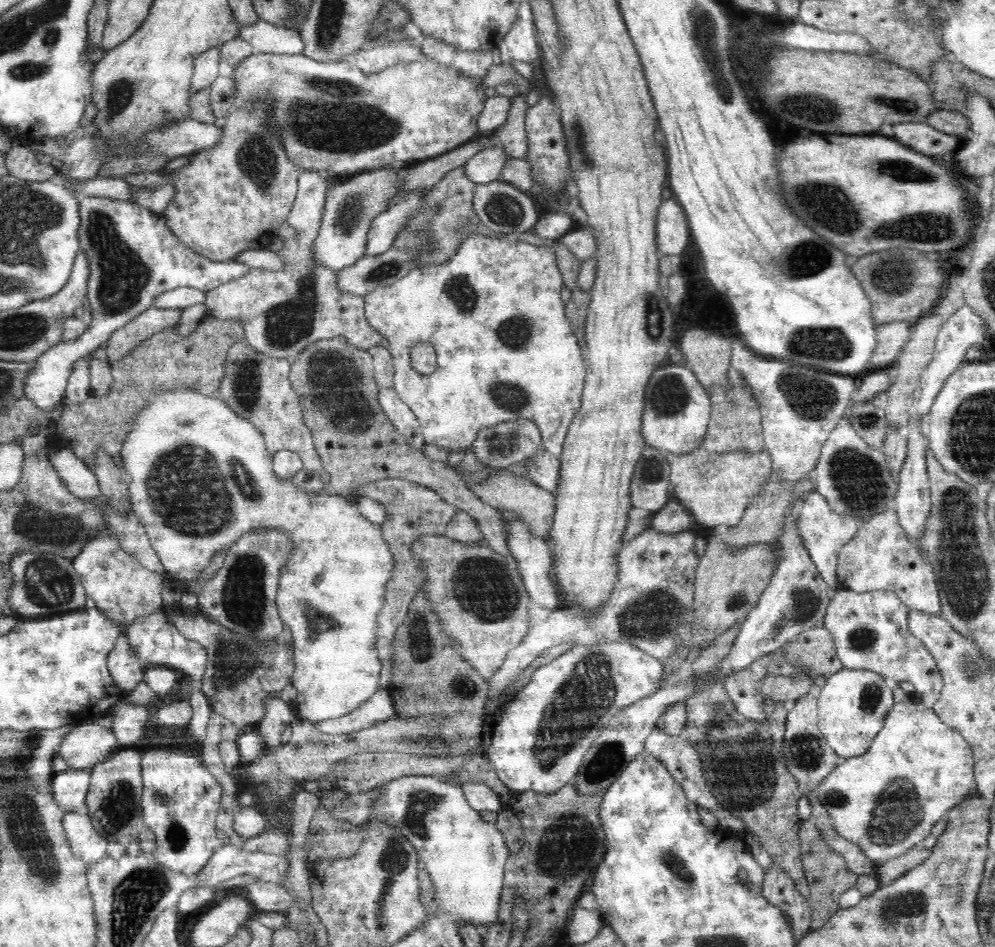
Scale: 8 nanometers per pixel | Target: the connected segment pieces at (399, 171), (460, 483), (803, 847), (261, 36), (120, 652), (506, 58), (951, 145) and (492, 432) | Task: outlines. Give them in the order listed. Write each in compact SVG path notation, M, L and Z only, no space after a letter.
M393 165L332 179L321 227L312 245L313 260L318 265L337 271L353 266L360 257L365 256L372 219L388 210L389 202L401 187L401 176L405 170L404 165Z
M335 337L310 344L291 360L289 379L292 388L300 398L300 407L304 411L304 424L312 430L313 443L317 448L324 470L329 474L329 482L326 484L324 492L333 495L353 495L358 486L388 477L401 478L417 485L426 486L436 491L446 502L469 514L483 534L483 541L487 547L497 554L514 559L512 552L508 549L507 532L505 532L508 521L503 518L503 514L480 500L469 489L467 482L458 474L456 468L447 465L447 461L432 461L422 449L418 450L406 442L404 435L400 434L400 431L382 411L378 401L379 387L373 371L373 356L368 351L353 346L345 337Z
M814 821L802 822L798 834L800 837L800 855L802 855L802 863L804 863L804 875L808 880L811 893L807 899L812 905L810 928L818 930L838 912L838 909L841 908L840 896L846 890L855 888L859 877L848 869L845 858L826 843Z
M258 19L251 25L239 23L239 35L262 53L303 54L304 43L301 33L284 29Z
M120 633L116 638L116 644L108 654L107 665L122 694L129 695L140 682L144 681L145 667L137 661L126 633Z
M519 16L516 18L514 26L510 28L510 32L499 46L502 65L514 66L514 63L540 62L542 52L534 29L533 20Z
M924 122L894 123L889 127L880 127L878 132L889 134L891 138L906 144L916 152L926 156L941 156L944 152L955 152L963 145L963 140L956 135L949 135L932 128Z
M520 418L481 428L470 449L482 464L506 469L520 460L530 460L543 446L542 433L530 420Z

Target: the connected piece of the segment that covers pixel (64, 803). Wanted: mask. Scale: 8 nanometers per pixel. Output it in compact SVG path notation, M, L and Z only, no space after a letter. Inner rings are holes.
M68 769L52 780L52 794L64 812L87 814L86 797L91 778L91 769Z

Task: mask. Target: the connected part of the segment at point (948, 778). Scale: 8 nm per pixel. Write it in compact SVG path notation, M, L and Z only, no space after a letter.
M909 699L893 704L867 754L842 760L816 792L834 820L836 833L857 844L864 856L880 864L921 845L931 834L932 826L944 819L950 808L978 791L973 754L974 751L957 730L948 728L935 712L917 699Z

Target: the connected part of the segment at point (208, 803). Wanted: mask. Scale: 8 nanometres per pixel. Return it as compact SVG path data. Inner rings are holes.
M152 750L141 760L143 794L141 808L143 825L156 834L156 850L152 854L156 864L168 867L188 877L196 876L206 866L208 859L223 845L216 835L216 817L222 800L222 786L210 774L198 756L188 756L182 750Z

